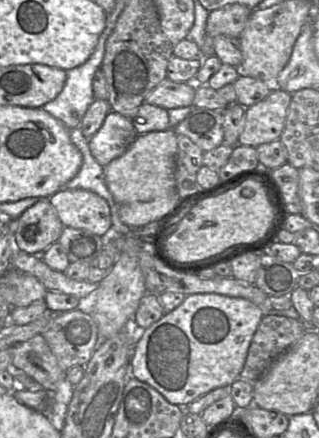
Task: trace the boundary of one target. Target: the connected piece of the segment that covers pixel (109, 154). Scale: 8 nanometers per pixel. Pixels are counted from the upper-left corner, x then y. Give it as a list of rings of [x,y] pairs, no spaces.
[[[109,112],[99,131],[89,139],[89,149],[102,166],[122,156],[137,138],[131,118]]]

